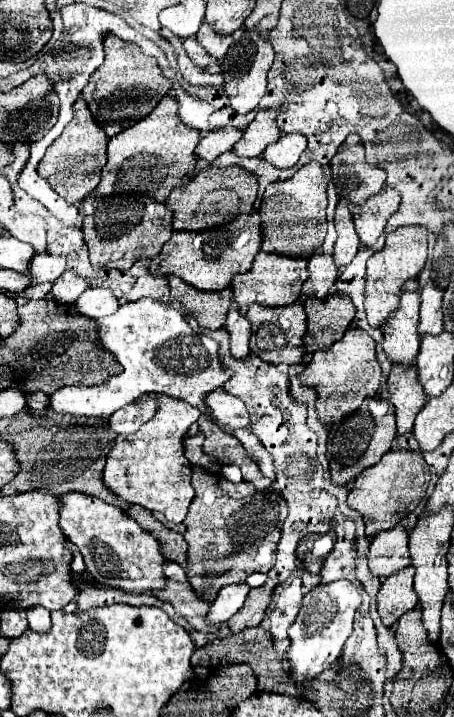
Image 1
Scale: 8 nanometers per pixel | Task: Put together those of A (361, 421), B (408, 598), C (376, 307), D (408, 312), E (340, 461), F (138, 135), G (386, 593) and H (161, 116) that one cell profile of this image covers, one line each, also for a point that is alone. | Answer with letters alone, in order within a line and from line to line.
A E
B G
C
D
F H

